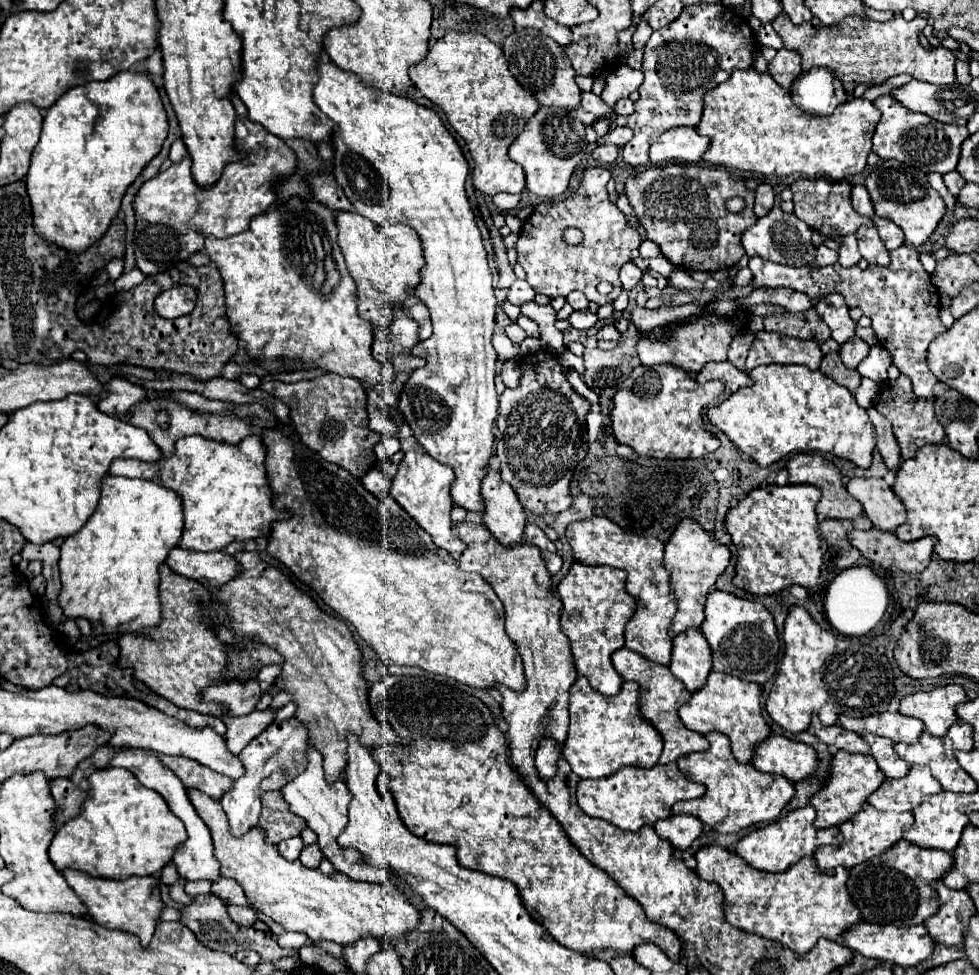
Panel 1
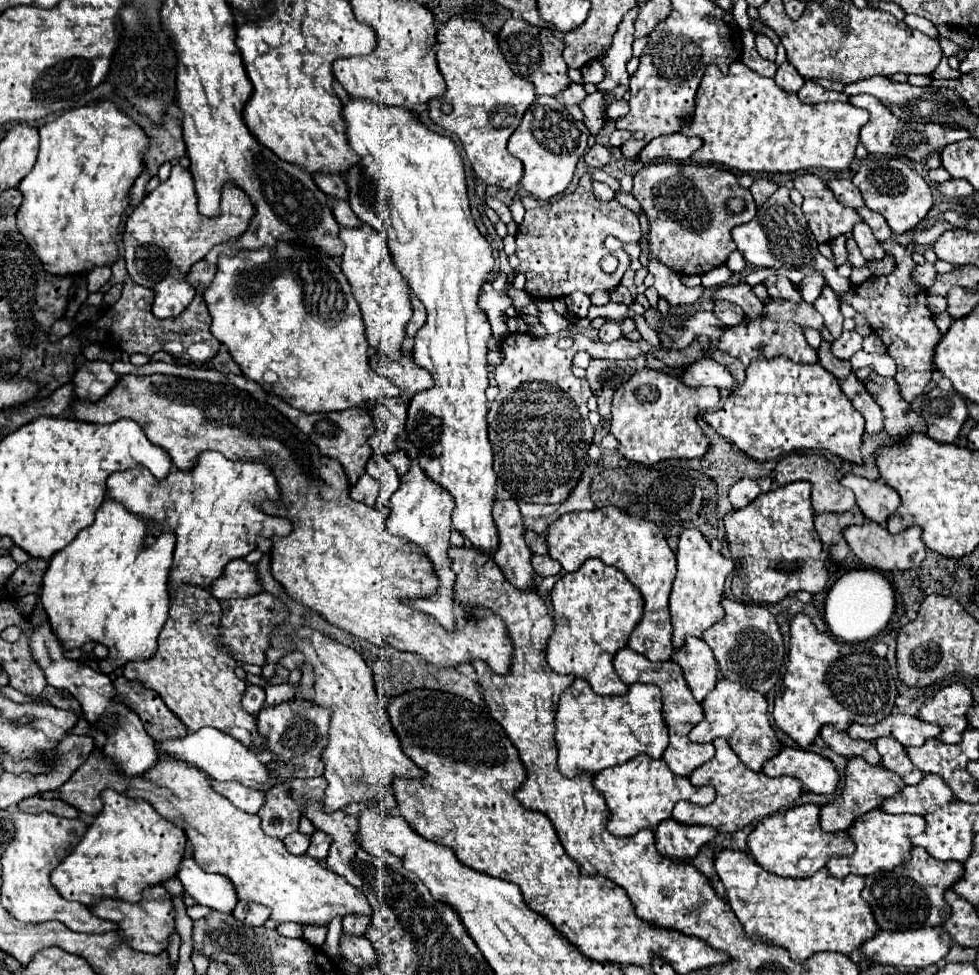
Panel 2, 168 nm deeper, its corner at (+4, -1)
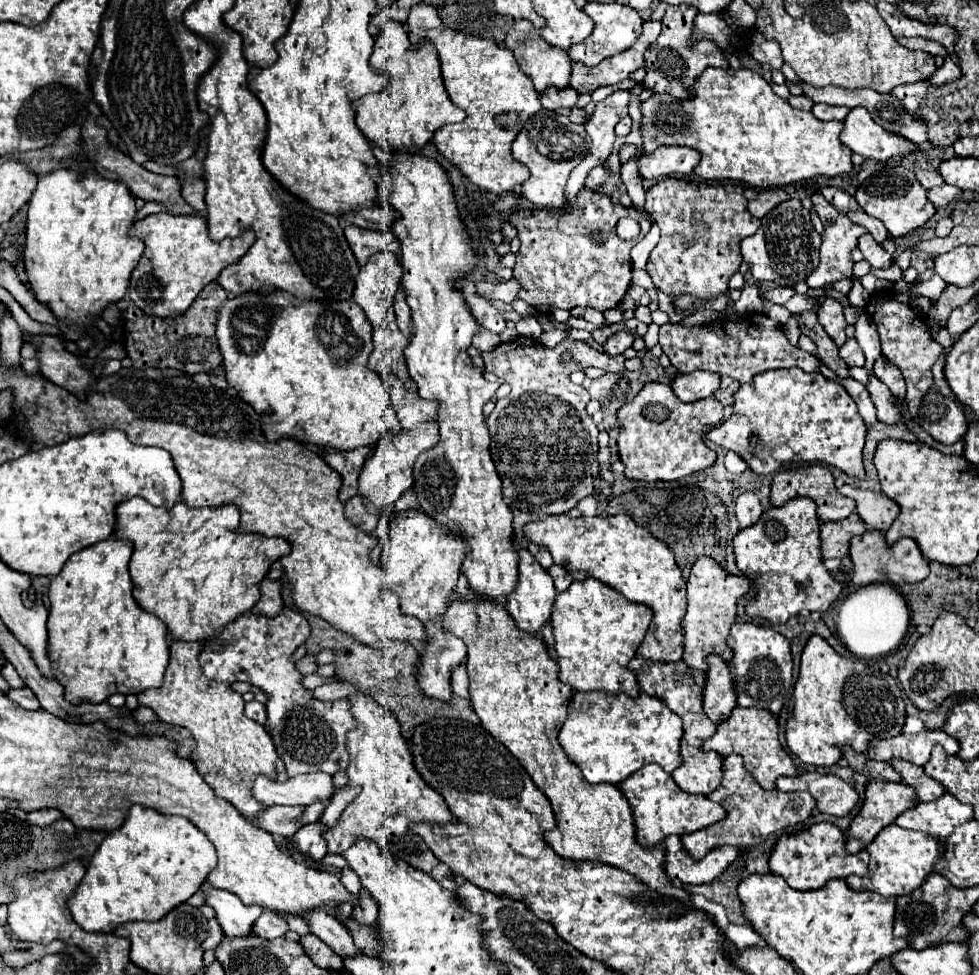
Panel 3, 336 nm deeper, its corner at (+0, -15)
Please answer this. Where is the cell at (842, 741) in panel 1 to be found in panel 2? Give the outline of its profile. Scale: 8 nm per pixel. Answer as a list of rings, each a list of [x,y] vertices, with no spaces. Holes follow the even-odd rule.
[[[824,725],[820,731],[822,741],[838,755],[844,757],[864,757],[870,765],[880,765],[880,755],[870,741],[854,741],[848,737],[848,733],[838,733],[832,725]]]

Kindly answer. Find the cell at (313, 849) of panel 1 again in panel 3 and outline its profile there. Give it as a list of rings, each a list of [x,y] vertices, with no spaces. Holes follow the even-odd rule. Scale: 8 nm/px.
[[[364,693],[348,699],[352,703],[352,715],[358,721],[358,727],[348,733],[348,751],[352,761],[346,773],[350,779],[348,785],[360,785],[362,793],[344,809],[338,823],[326,831],[324,839],[328,841],[328,853],[346,851],[356,839],[374,839],[384,853],[400,857],[410,867],[430,875],[438,861],[426,843],[410,829],[410,825],[456,823],[456,817],[448,811],[442,795],[428,787],[416,771],[394,715],[382,709],[374,697]]]

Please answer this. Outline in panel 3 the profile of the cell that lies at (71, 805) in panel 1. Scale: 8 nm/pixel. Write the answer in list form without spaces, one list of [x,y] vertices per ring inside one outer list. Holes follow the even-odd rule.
[[[42,809],[42,811],[32,811],[32,813],[22,813],[24,821],[30,821],[32,825],[38,827],[48,827],[52,825],[56,819],[62,817],[62,813],[58,809]]]

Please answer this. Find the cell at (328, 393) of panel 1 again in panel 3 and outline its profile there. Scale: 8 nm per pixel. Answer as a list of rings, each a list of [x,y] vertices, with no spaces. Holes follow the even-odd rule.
[[[360,447],[354,451],[324,451],[324,461],[342,477],[340,501],[346,503],[350,497],[358,495],[358,475],[364,467],[370,449]]]

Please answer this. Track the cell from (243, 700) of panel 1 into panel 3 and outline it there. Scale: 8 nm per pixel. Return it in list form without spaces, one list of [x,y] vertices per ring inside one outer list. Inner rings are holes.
[[[250,701],[250,703],[246,703],[246,707],[244,707],[244,715],[246,715],[248,719],[260,723],[260,725],[266,723],[266,709],[264,709],[264,703],[258,703],[258,701]]]

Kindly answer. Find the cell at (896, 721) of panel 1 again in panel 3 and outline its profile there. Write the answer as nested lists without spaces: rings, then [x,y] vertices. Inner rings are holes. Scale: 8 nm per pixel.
[[[922,731],[918,735],[902,733],[898,737],[872,741],[868,757],[874,761],[904,759],[922,767],[930,759],[934,745],[942,745],[950,755],[956,755],[960,749],[960,743],[944,731]]]

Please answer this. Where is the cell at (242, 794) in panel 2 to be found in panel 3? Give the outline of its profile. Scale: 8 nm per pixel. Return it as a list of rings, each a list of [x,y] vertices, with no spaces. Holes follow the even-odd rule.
[[[272,805],[258,815],[256,825],[268,831],[270,835],[274,835],[276,841],[280,841],[282,837],[292,837],[302,827],[302,823],[298,823],[302,813],[304,813],[304,807]]]

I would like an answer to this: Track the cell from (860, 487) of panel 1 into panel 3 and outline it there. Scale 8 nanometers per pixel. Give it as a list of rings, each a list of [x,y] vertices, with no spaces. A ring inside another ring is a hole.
[[[842,485],[842,487],[838,487],[838,491],[856,501],[856,511],[870,529],[878,529],[878,531],[886,533],[890,523],[900,513],[900,507],[882,493],[858,489],[852,485]]]

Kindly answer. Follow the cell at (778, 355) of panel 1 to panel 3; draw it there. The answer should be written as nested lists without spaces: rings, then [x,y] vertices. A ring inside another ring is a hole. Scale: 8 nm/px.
[[[746,313],[724,319],[716,319],[712,323],[698,323],[694,327],[682,327],[666,323],[660,327],[660,347],[668,355],[672,367],[680,373],[692,373],[696,369],[712,371],[718,375],[728,375],[738,383],[750,383],[756,373],[768,369],[792,369],[798,367],[802,371],[818,371],[818,359],[800,347],[790,345],[786,339],[782,325],[770,319],[764,313]]]

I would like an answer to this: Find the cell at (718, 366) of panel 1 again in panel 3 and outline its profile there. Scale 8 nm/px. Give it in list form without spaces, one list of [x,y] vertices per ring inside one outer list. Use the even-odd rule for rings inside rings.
[[[692,371],[692,373],[678,373],[670,381],[672,391],[682,401],[698,401],[702,397],[714,395],[714,391],[720,387],[720,377],[708,371]]]

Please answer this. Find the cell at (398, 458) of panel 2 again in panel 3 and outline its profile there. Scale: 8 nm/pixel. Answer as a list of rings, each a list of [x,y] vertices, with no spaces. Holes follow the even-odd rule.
[[[412,489],[408,491],[408,495],[404,495],[402,499],[398,499],[398,503],[394,505],[392,513],[406,511],[406,509],[418,509],[418,501],[416,501],[416,495],[414,495],[414,491],[412,491]]]

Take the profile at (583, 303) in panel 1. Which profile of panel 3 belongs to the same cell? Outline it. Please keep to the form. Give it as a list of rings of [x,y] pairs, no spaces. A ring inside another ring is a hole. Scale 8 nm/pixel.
[[[574,307],[574,309],[570,309],[570,313],[572,313],[572,317],[584,317],[586,321],[590,321],[594,325],[604,323],[604,315],[592,307]]]

